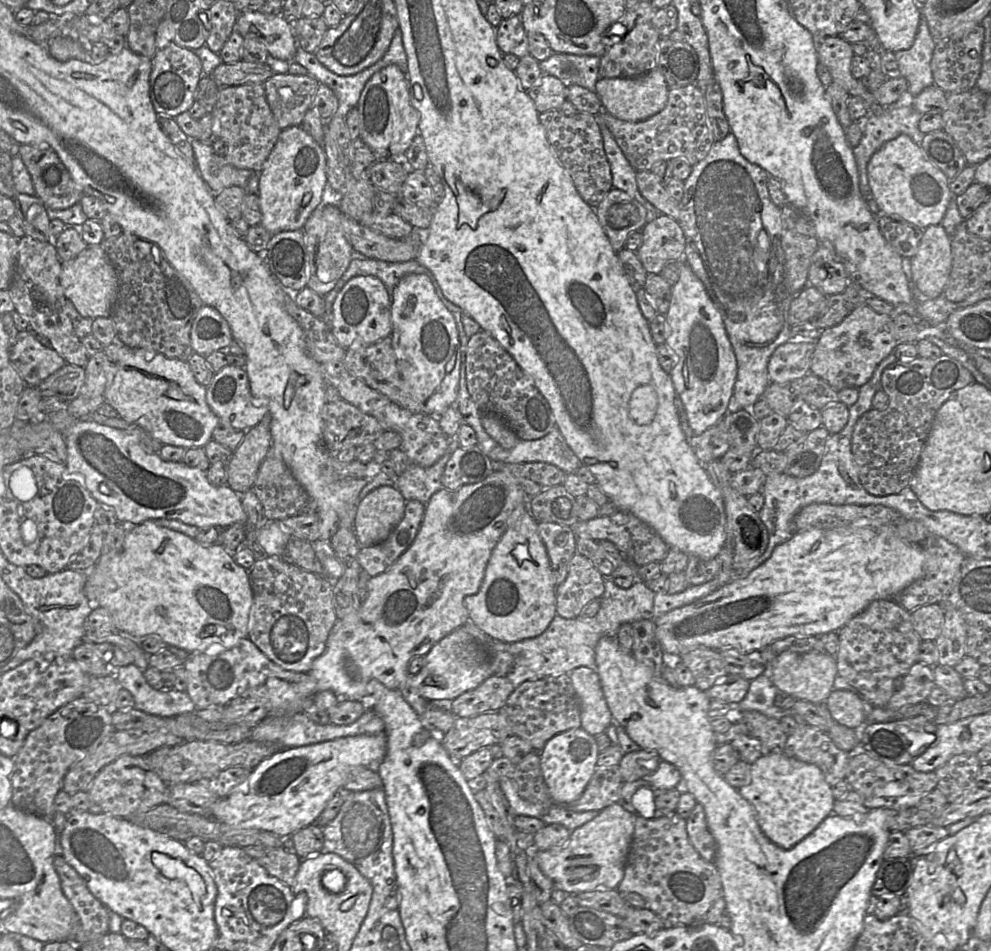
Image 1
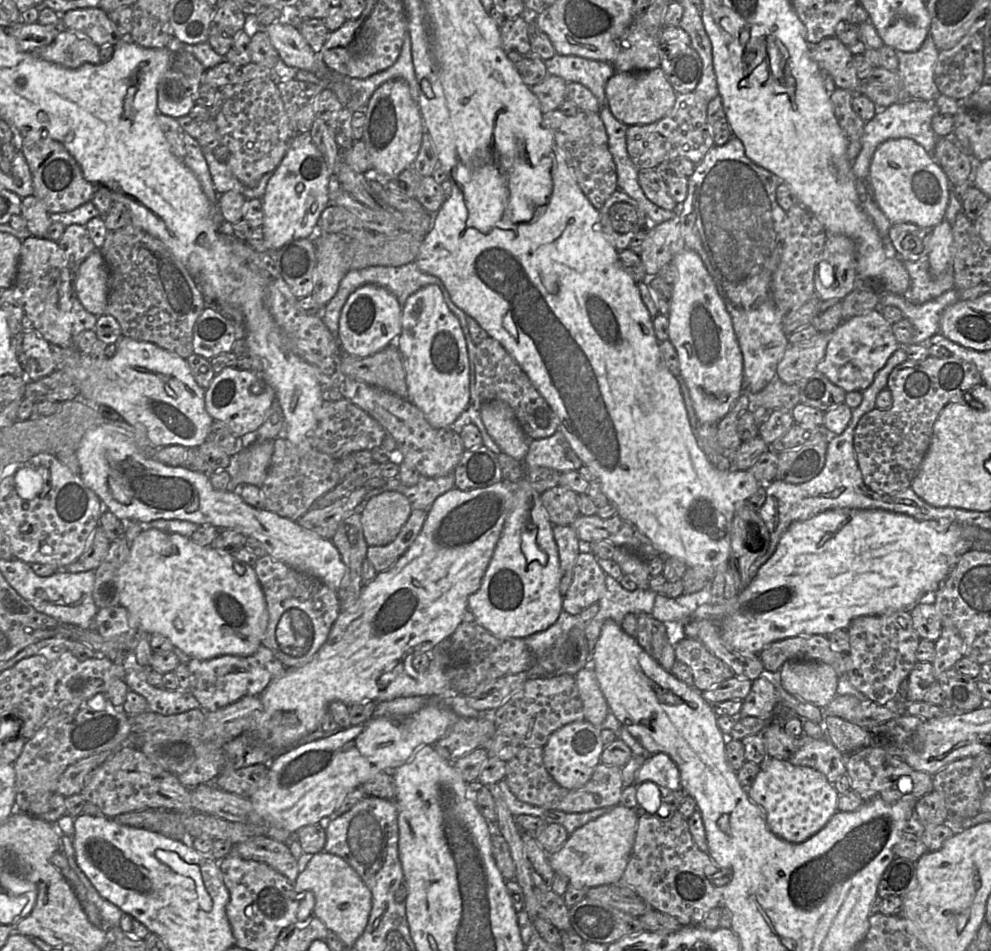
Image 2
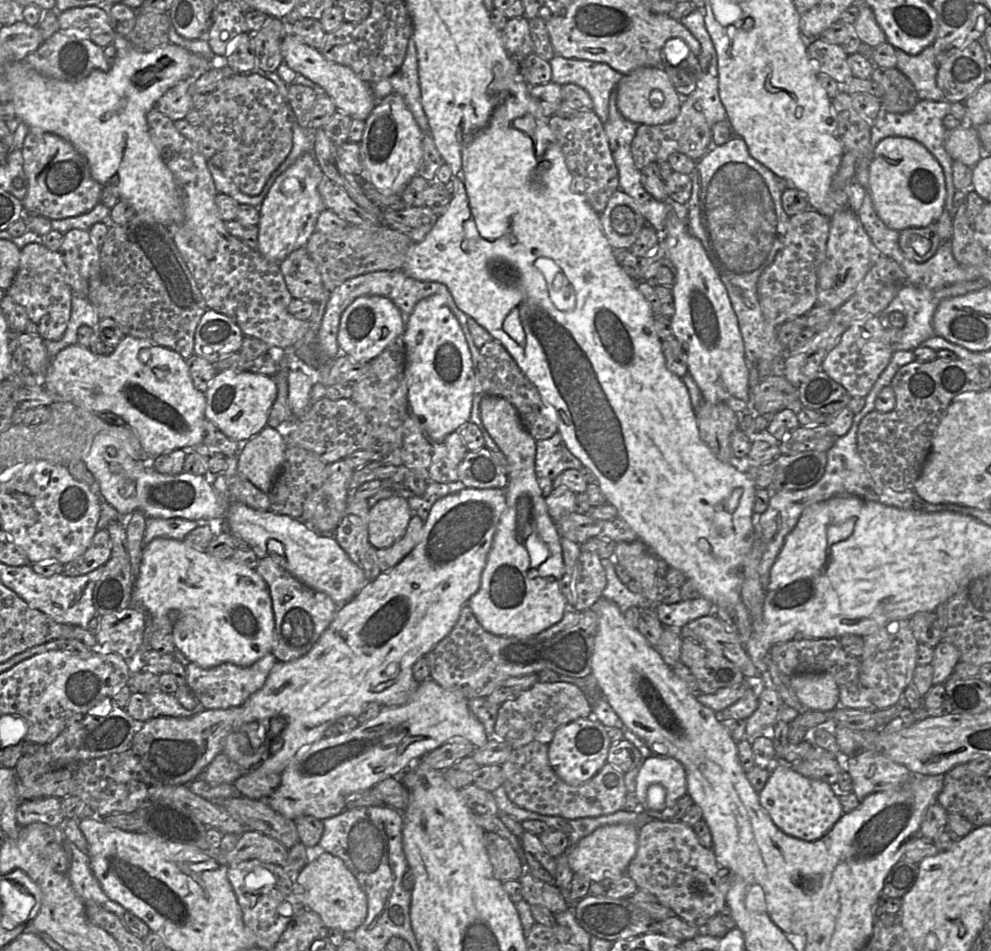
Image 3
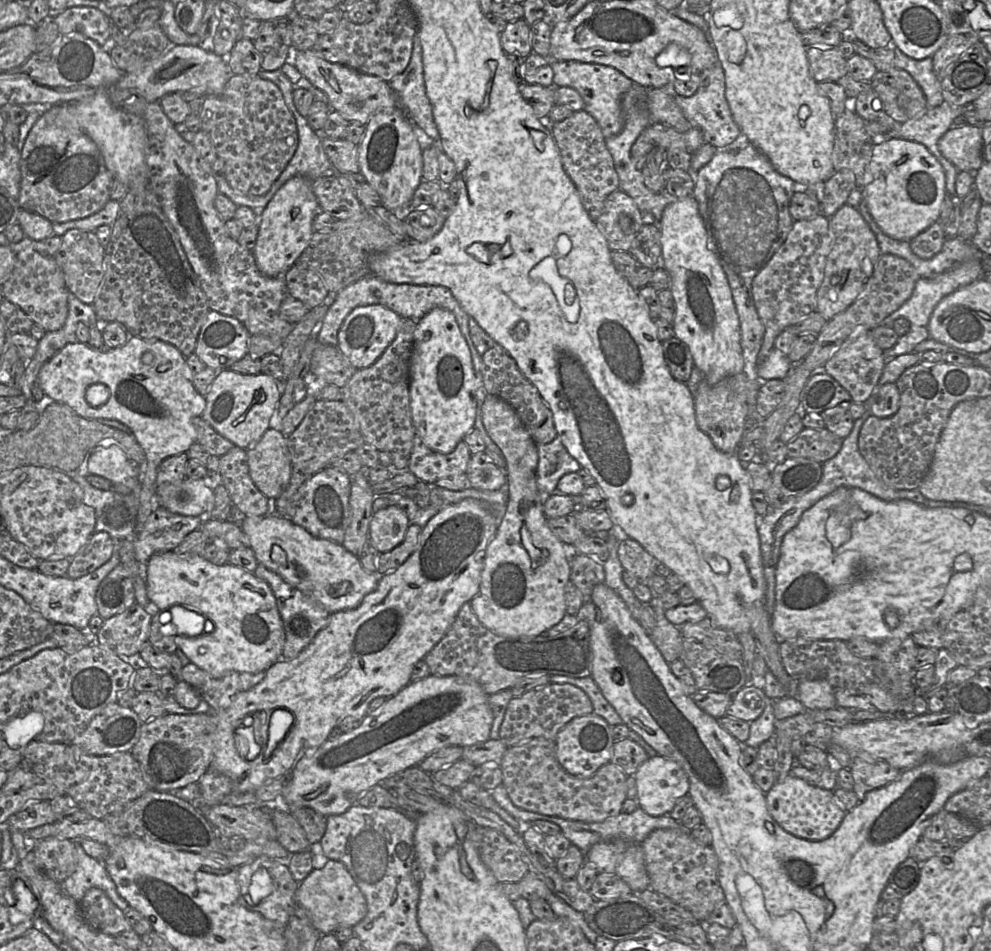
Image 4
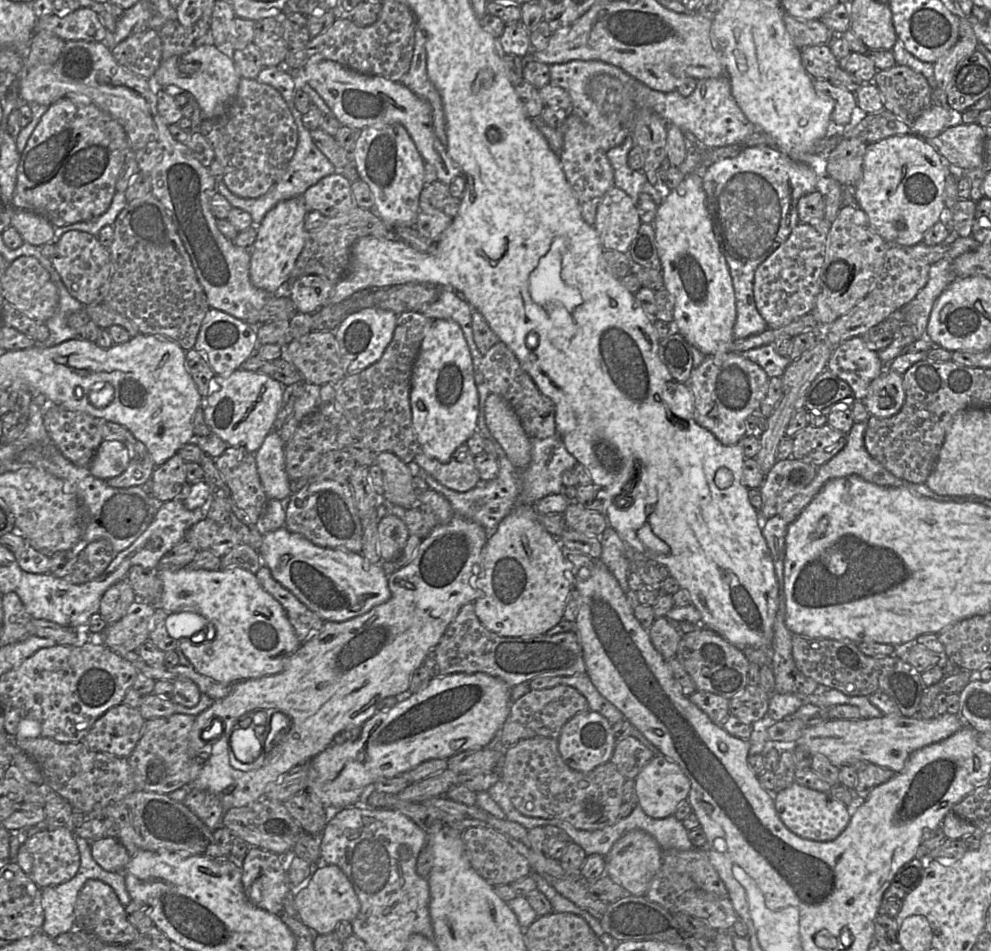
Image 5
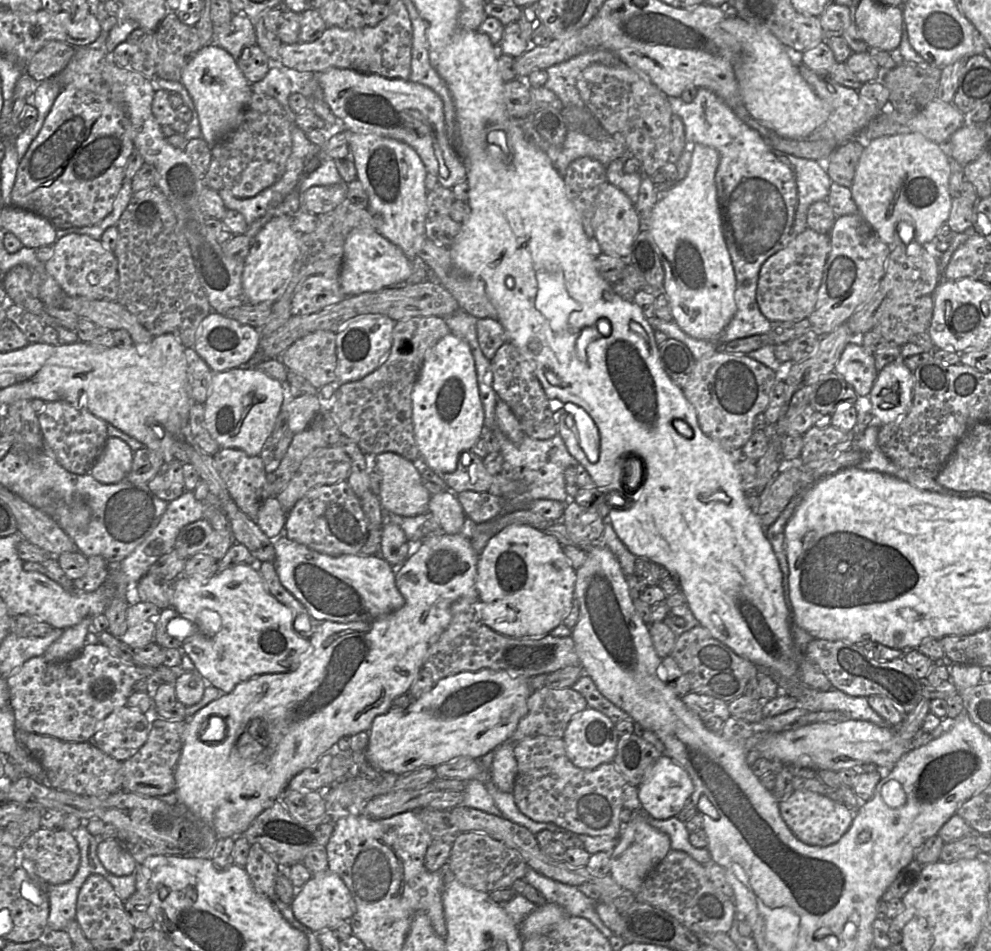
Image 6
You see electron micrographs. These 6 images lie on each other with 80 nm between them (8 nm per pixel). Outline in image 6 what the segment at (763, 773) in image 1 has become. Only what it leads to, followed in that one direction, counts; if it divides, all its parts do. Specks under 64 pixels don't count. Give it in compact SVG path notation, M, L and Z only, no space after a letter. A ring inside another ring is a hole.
M794 790L791 796L779 803L780 814L789 829L802 842L826 847L840 840L849 830L854 812L843 803L836 802L824 794L806 790Z

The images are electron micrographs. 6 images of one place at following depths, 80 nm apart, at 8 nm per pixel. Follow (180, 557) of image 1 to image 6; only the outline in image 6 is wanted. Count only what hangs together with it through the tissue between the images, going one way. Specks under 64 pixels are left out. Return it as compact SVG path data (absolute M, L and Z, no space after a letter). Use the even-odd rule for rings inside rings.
M236 565L209 578L176 577L172 586L171 608L179 614L179 623L187 625L188 632L185 638L179 634L174 637L182 642L185 653L202 677L225 693L253 676L291 672L310 652L309 638L300 636L294 629L291 610L268 592L259 571L249 565Z

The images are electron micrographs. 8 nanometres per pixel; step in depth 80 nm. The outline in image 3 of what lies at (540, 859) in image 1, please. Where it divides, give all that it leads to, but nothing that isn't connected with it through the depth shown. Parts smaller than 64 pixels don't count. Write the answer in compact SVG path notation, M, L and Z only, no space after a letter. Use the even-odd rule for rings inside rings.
M630 824L601 826L592 834L582 838L575 845L570 846L563 854L567 854L569 866L573 873L584 875L588 877L591 882L599 882L606 877L619 877L626 873L630 862L635 857L638 848L638 830L636 826Z

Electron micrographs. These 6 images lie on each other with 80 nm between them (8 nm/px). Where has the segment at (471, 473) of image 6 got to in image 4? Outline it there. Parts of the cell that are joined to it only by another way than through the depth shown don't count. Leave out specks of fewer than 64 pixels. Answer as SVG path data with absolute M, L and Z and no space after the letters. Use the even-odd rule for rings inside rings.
M416 434L407 470L420 481L460 491L470 487L466 471L471 456L463 440L451 453L442 454L428 448Z

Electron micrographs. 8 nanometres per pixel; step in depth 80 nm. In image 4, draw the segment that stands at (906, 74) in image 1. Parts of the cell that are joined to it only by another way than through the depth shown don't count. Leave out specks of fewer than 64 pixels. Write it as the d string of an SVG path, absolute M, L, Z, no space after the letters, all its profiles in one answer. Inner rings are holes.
M895 46L893 49L895 68L905 70L917 82L925 95L928 108L941 105L945 100L940 81L933 70L932 57L916 60L908 57Z

